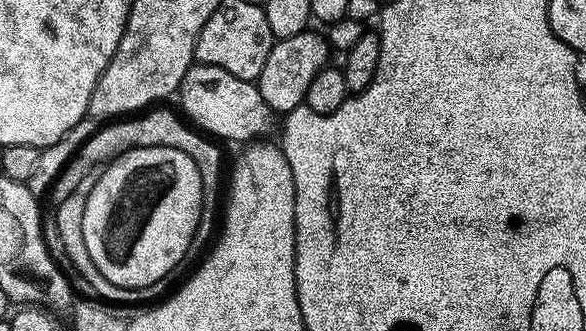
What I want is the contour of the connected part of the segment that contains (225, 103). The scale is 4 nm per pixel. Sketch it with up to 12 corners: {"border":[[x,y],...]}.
{"border":[[193,62],[179,110],[201,132],[248,145],[274,112],[253,80]]}

